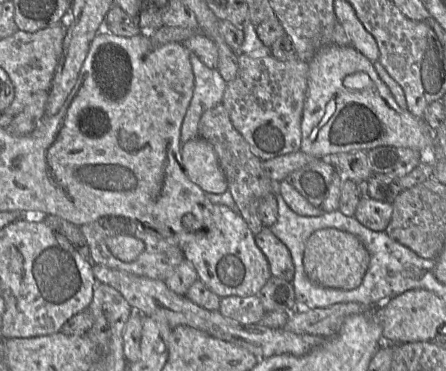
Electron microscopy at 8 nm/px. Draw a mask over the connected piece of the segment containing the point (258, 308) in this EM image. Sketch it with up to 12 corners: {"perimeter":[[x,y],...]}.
{"perimeter":[[258,295],[222,297],[219,311],[244,324],[266,312]]}

